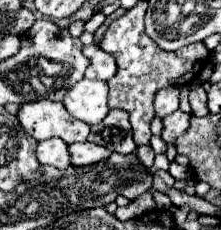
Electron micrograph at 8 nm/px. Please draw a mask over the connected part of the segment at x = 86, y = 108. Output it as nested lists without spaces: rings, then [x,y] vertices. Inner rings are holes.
[[[81,79],[69,89],[69,95],[65,95],[63,105],[73,117],[95,125],[109,113],[107,83]]]

